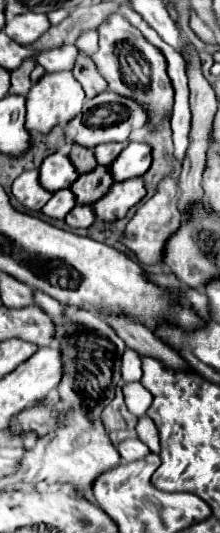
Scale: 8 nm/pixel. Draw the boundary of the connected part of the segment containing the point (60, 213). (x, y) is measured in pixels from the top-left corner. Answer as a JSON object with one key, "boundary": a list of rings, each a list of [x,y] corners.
{"boundary":[[[62,189],[62,191],[58,191],[58,193],[52,195],[52,199],[48,201],[48,205],[42,209],[42,213],[48,215],[48,217],[52,217],[52,219],[64,219],[74,205],[76,205],[76,199],[70,193],[70,189]]]}

